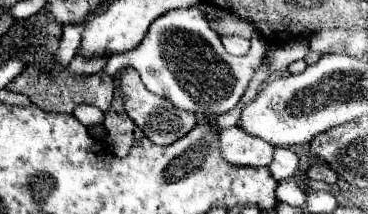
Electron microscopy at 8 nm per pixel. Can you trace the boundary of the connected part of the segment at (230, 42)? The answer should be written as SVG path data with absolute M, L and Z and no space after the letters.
M222 36L222 44L224 44L226 52L234 54L234 56L244 56L250 48L250 42L244 38L238 38L238 36Z

